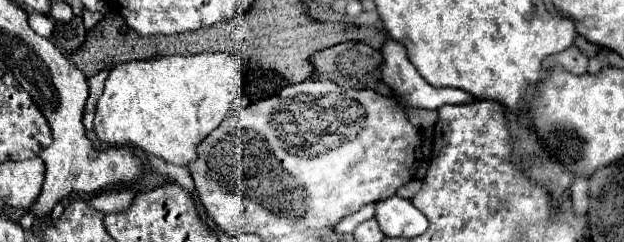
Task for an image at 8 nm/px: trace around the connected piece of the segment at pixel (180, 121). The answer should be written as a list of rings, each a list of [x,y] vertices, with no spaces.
[[[195,54],[195,56],[163,56],[151,60],[135,60],[119,64],[111,70],[103,96],[97,102],[95,132],[103,142],[113,146],[139,146],[145,154],[163,158],[169,164],[187,166],[197,158],[197,144],[207,138],[227,116],[239,98],[243,84],[243,60],[233,54]]]

